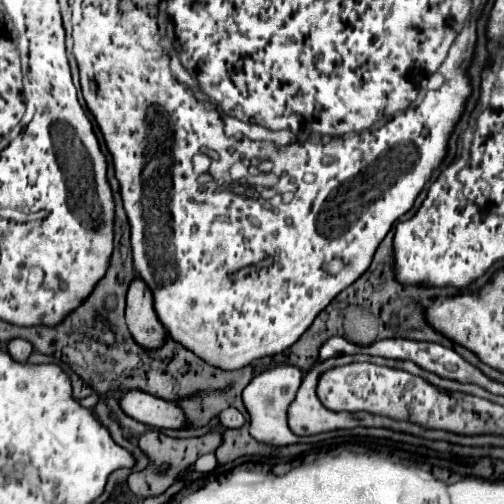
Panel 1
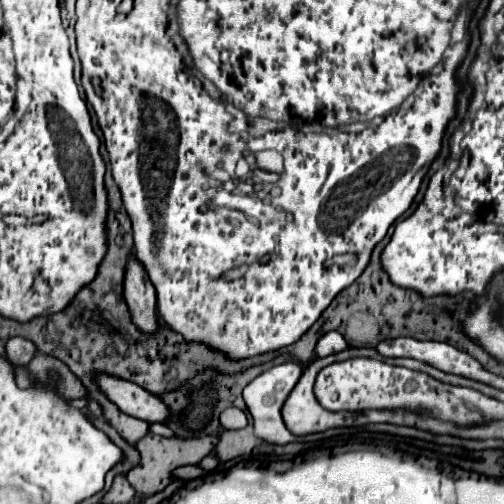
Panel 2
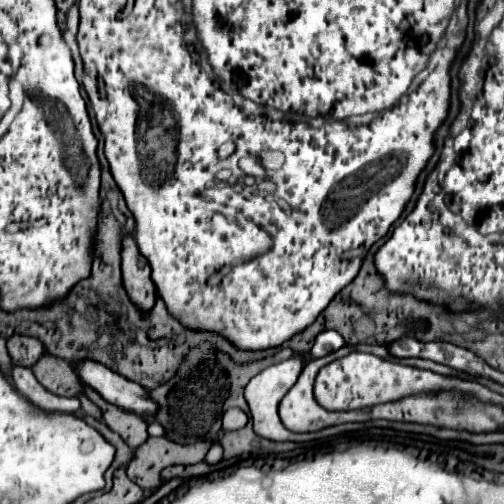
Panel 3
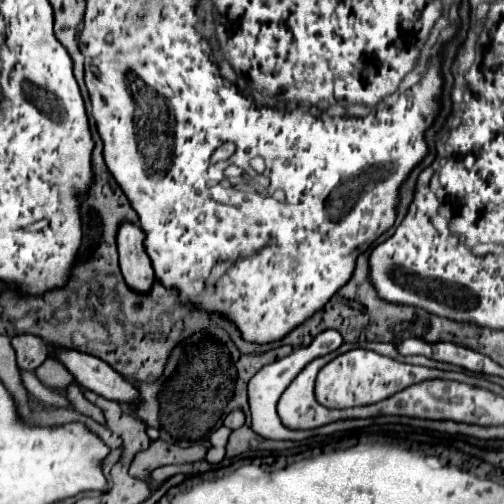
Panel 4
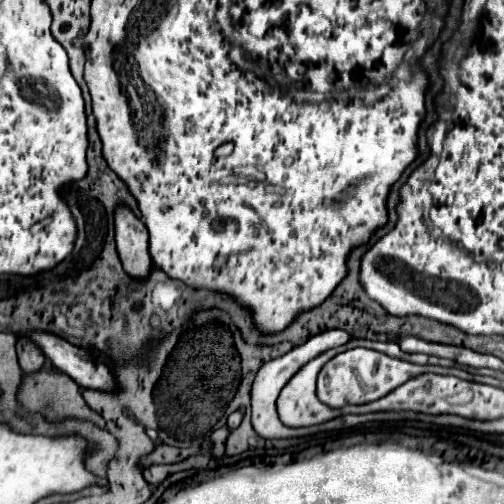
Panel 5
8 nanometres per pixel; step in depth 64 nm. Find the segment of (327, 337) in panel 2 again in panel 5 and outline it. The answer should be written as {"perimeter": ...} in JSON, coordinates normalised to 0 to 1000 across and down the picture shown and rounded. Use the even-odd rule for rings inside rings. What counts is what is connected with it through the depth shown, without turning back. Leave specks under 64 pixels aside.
{"perimeter":[[[657,653],[651,655],[651,659],[635,659],[635,663],[619,667],[611,679],[603,679],[603,683],[595,683],[595,687],[583,687],[583,690],[579,690],[575,698],[567,698],[563,706],[544,710],[544,714],[528,718],[528,722],[516,730],[516,738],[512,738],[512,746],[508,746],[504,762],[500,762],[500,845],[504,845],[504,853],[508,853],[512,865],[520,865],[520,869],[579,869],[579,865],[595,865],[583,849],[563,845],[563,841],[556,837],[552,821],[548,821],[548,790],[552,790],[556,774],[560,774],[563,762],[591,738],[591,730],[599,730],[599,726],[603,726],[611,714],[619,714],[627,702],[685,683],[694,673],[696,669],[690,659],[677,653]]]}

